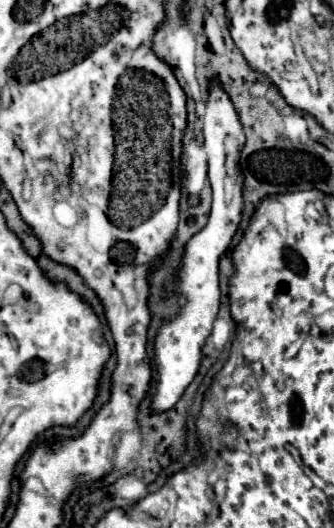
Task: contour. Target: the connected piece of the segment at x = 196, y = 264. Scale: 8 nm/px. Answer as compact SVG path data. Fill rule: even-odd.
M211 83L209 97L205 103L203 115L203 133L205 133L205 149L208 157L208 179L212 189L212 206L209 223L187 243L185 259L179 271L179 293L185 297L185 305L177 319L165 323L155 339L155 361L159 365L159 385L153 397L151 409L153 411L167 411L171 409L193 381L199 361L201 361L201 347L213 329L213 321L219 311L219 277L217 277L217 263L221 253L227 251L239 223L243 217L243 171L239 167L241 147L243 147L243 125L239 115L225 93L225 89L217 83Z

